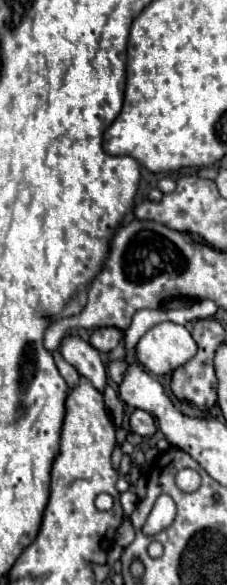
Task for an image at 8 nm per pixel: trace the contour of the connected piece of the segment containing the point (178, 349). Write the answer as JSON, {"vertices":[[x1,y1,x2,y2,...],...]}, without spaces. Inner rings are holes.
{"vertices":[[164,321,148,329,136,345,138,361,154,375,168,375,196,353,196,343,184,325]]}

